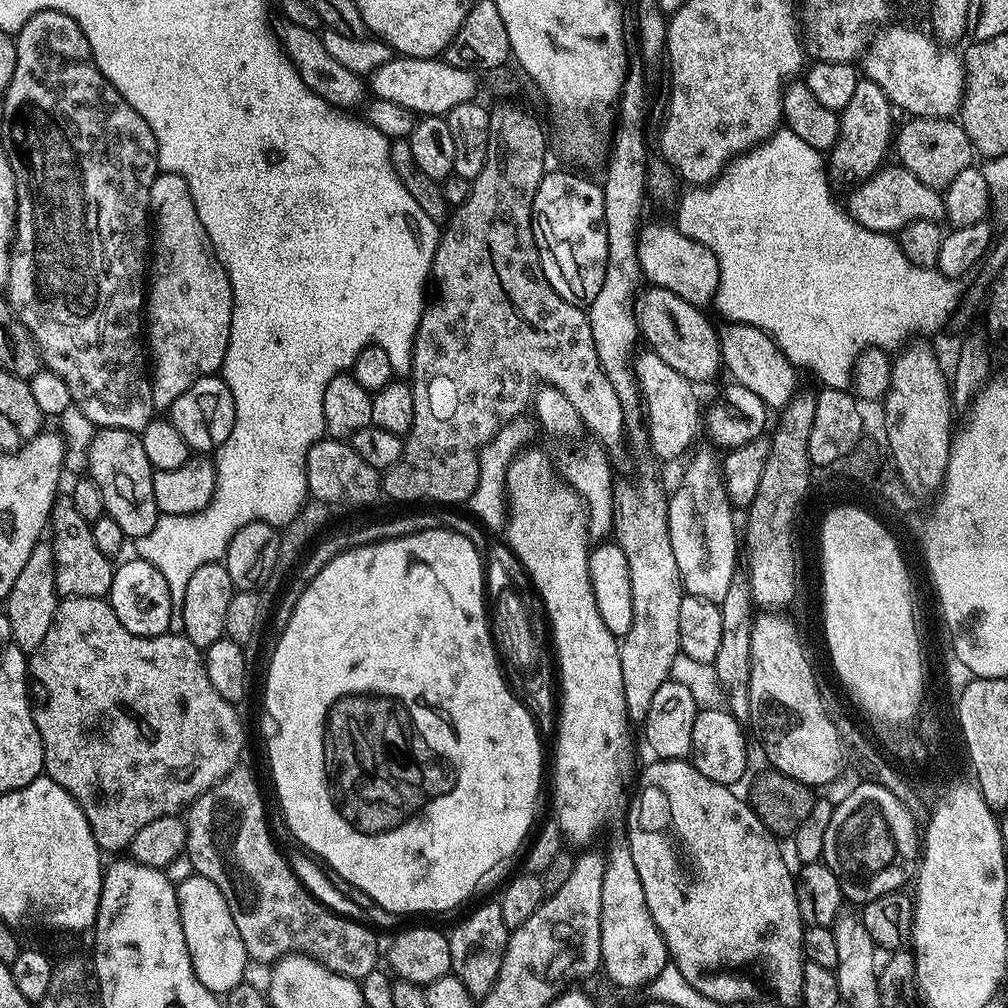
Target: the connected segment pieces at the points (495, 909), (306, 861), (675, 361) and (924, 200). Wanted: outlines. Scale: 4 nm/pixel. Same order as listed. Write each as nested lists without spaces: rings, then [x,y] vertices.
[[[499,903],[484,904],[476,908],[453,932],[447,933],[450,942],[451,975],[457,976],[473,998],[483,998],[490,994],[506,954],[510,929],[502,922]]]
[[[273,795],[270,804],[271,815],[278,818],[279,827],[282,829],[278,840],[286,853],[288,863],[295,870],[296,877],[304,883],[305,888],[321,904],[341,916],[347,916],[350,920],[358,920],[361,924],[372,926],[372,916],[368,916],[368,912],[364,912],[364,908],[360,908],[360,904],[356,904],[356,900],[352,900],[352,896],[348,896],[348,892],[344,892],[344,888],[356,888],[356,892],[360,892],[360,896],[368,896],[368,900],[372,900],[372,904],[376,904],[376,908],[380,908],[380,912],[388,912],[388,916],[392,916],[392,930],[403,929],[413,919],[414,913],[410,909],[388,908],[388,904],[380,904],[380,900],[376,900],[376,896],[372,896],[372,892],[360,888],[360,884],[352,884],[352,880],[348,880],[348,876],[344,876],[344,872],[340,872],[340,868],[336,868],[336,864],[332,864],[332,860],[328,860],[328,856],[316,852],[316,848],[312,848],[312,844],[304,844],[304,840],[300,840],[300,836],[296,836],[296,828],[292,828],[292,820],[288,820],[288,808],[284,808],[284,796]]]
[[[648,286],[637,291],[636,326],[643,343],[645,340],[648,343],[645,345],[658,354],[666,366],[674,366],[678,374],[693,382],[708,380],[722,368],[717,325],[712,325],[703,315],[701,309],[683,301],[670,290]]]
[[[899,166],[888,167],[881,167],[867,180],[859,181],[853,187],[856,189],[849,194],[846,211],[857,224],[875,232],[896,234],[915,220],[944,220],[944,197],[937,189],[926,186],[926,182],[918,182],[910,170]]]

